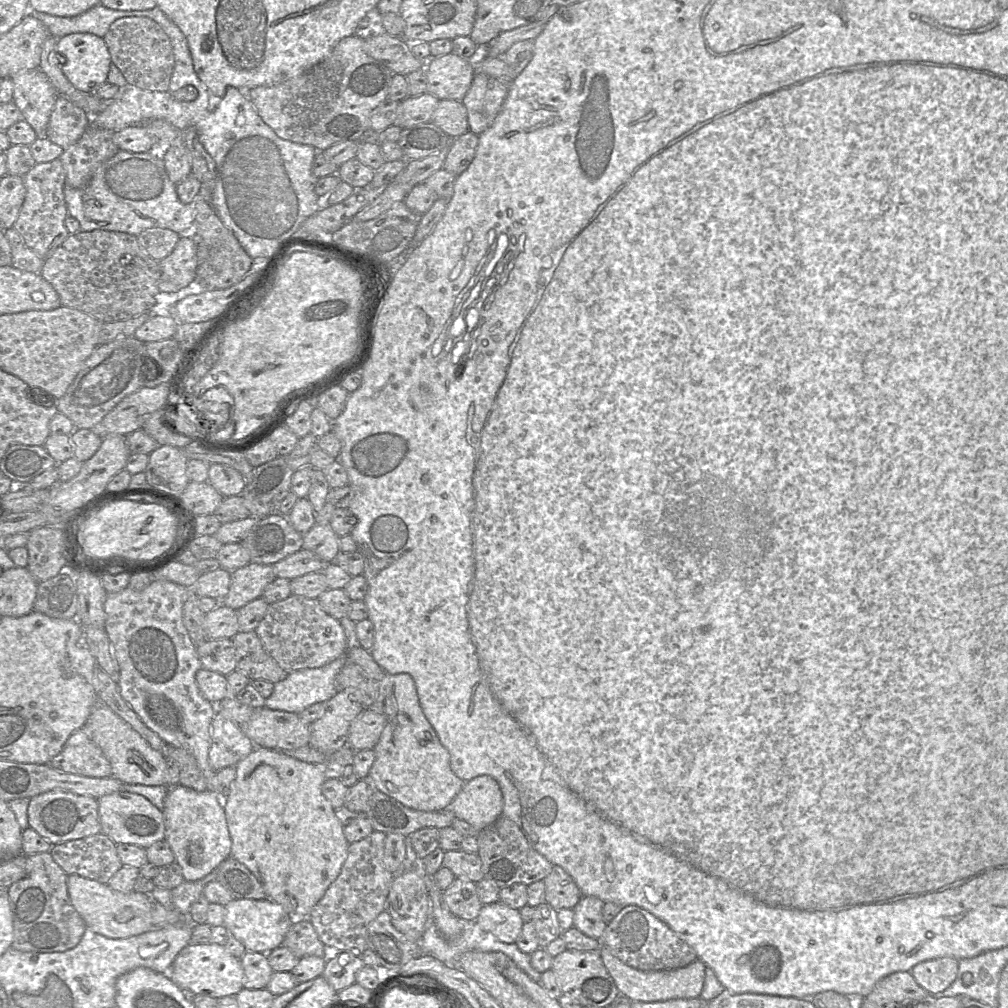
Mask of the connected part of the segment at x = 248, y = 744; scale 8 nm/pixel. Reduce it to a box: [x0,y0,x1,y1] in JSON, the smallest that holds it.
[209,711,256,771]

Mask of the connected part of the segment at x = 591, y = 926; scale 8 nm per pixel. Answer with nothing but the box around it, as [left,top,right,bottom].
[573,896,608,940]

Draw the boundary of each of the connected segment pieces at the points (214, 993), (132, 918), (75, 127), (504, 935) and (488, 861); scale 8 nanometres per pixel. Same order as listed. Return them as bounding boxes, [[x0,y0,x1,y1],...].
[[168,943,244,999],[67,874,156,939],[45,94,91,149],[475,901,524,944],[476,815,554,888]]

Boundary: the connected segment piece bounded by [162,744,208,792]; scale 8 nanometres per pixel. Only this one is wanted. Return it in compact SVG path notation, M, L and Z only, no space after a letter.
M165 744L163 751L168 763L178 766L180 771L179 784L198 792L208 789L208 783L200 770L194 755L186 748Z

